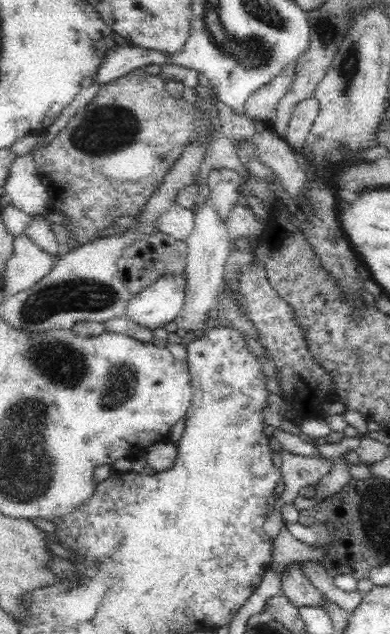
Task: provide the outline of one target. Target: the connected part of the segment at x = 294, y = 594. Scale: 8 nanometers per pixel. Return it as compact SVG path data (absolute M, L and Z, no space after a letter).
M291 562L281 574L284 595L297 609L299 607L319 607L320 609L325 607L328 600L299 570L299 562Z

